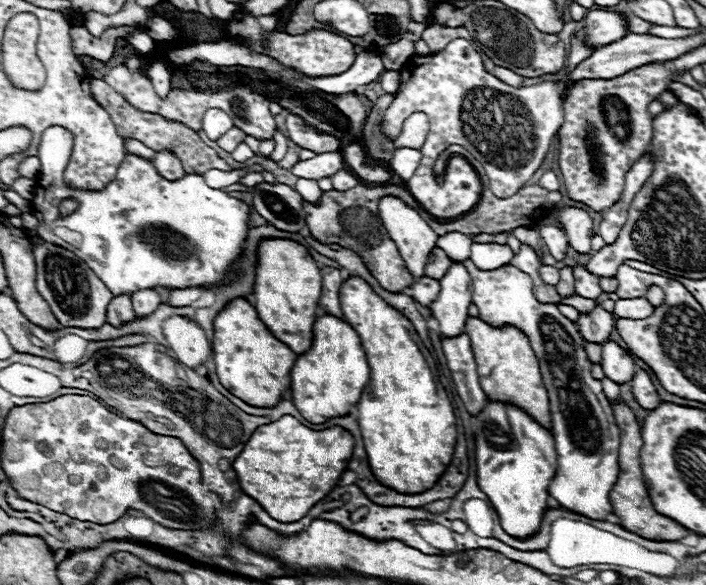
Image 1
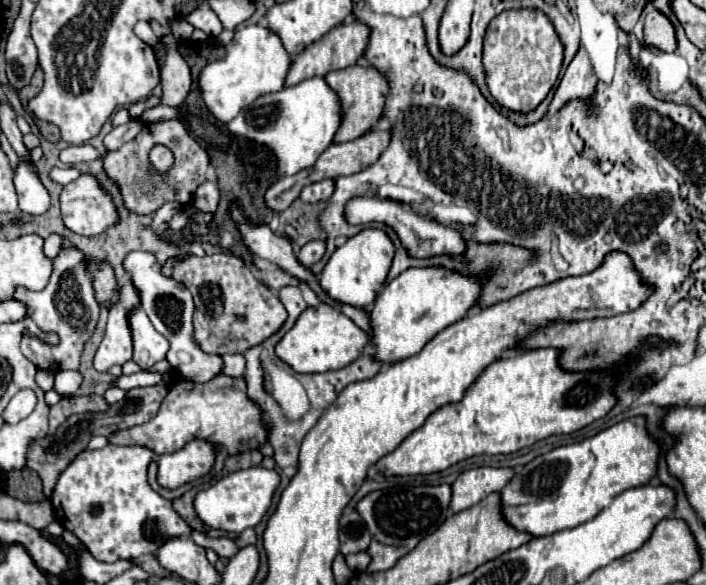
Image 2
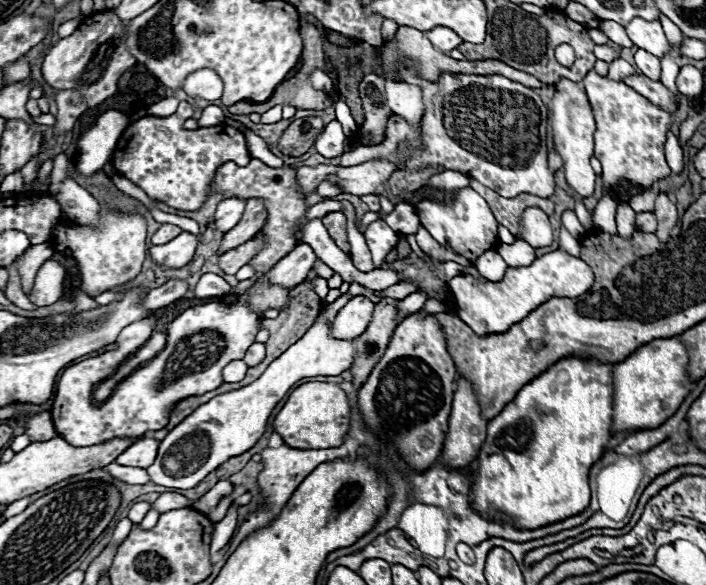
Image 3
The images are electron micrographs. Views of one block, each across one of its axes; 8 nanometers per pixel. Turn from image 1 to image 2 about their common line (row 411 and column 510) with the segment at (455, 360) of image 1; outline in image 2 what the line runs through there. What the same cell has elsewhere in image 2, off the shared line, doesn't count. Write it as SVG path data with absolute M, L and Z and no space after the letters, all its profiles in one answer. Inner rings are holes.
M470 468L462 472L452 484L452 502L450 508L454 512L462 512L480 500L484 500L490 492L500 492L514 476L514 468Z

